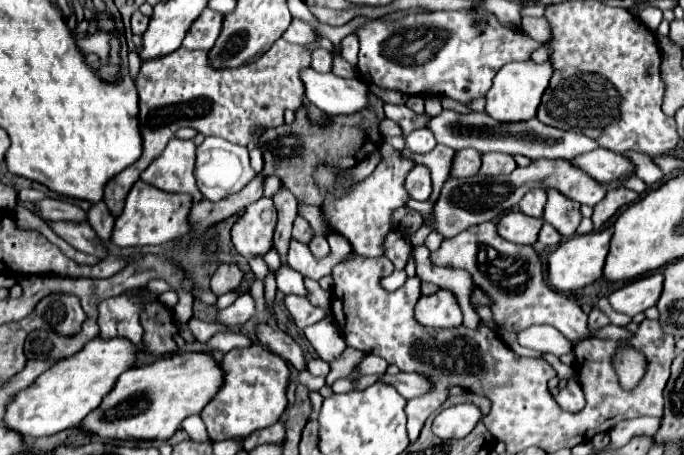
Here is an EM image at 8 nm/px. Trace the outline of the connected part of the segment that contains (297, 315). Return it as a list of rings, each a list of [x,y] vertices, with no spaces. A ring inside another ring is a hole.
[[[288,294],[286,300],[284,300],[290,316],[294,318],[294,324],[298,328],[306,328],[322,318],[328,316],[328,310],[322,310],[322,308],[316,308],[308,302],[306,296],[298,296],[298,294]]]

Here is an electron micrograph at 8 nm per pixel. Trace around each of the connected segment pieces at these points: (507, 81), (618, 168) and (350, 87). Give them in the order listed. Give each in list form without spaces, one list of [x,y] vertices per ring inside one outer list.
[[[534,60],[528,62],[508,62],[498,70],[494,76],[492,88],[486,92],[486,112],[498,120],[498,122],[522,122],[536,116],[536,108],[540,104],[540,98],[544,90],[548,88],[548,82],[552,78],[552,62],[546,60],[542,64],[536,64]]]
[[[606,148],[590,150],[590,154],[580,154],[578,158],[572,158],[570,162],[574,162],[574,166],[578,166],[578,170],[582,170],[584,174],[588,174],[590,178],[594,178],[598,182],[610,182],[610,180],[634,170],[630,160],[626,160],[622,154],[614,154]]]
[[[312,68],[302,70],[306,98],[326,114],[354,114],[366,108],[370,100],[368,86],[358,78],[338,78],[336,74],[318,74]]]

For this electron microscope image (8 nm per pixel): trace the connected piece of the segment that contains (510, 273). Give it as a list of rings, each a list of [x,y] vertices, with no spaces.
[[[482,222],[453,238],[445,238],[440,248],[430,254],[430,262],[438,266],[456,266],[468,270],[472,274],[474,284],[494,298],[494,320],[510,332],[520,332],[534,324],[550,324],[556,330],[560,330],[570,342],[590,336],[622,342],[634,336],[634,332],[614,324],[608,324],[592,332],[586,322],[586,314],[580,310],[580,306],[572,302],[568,296],[562,296],[560,292],[548,288],[548,284],[544,282],[542,264],[534,248],[506,242],[500,234],[496,234],[494,222]]]

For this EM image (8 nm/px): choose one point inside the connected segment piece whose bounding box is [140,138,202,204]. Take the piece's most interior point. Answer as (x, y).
(172, 171)

